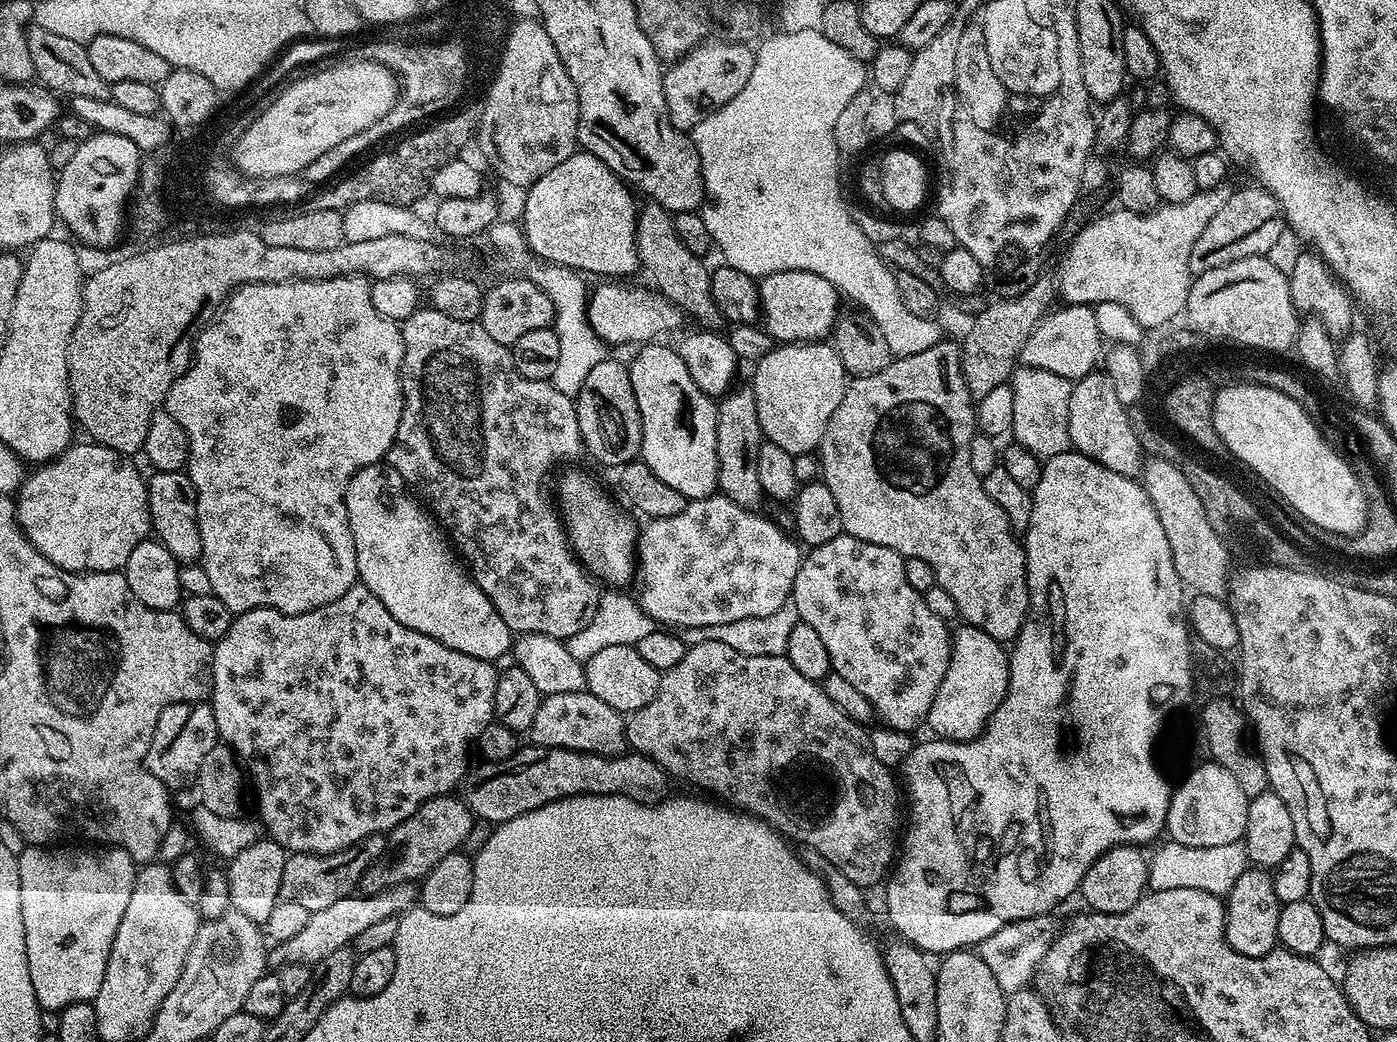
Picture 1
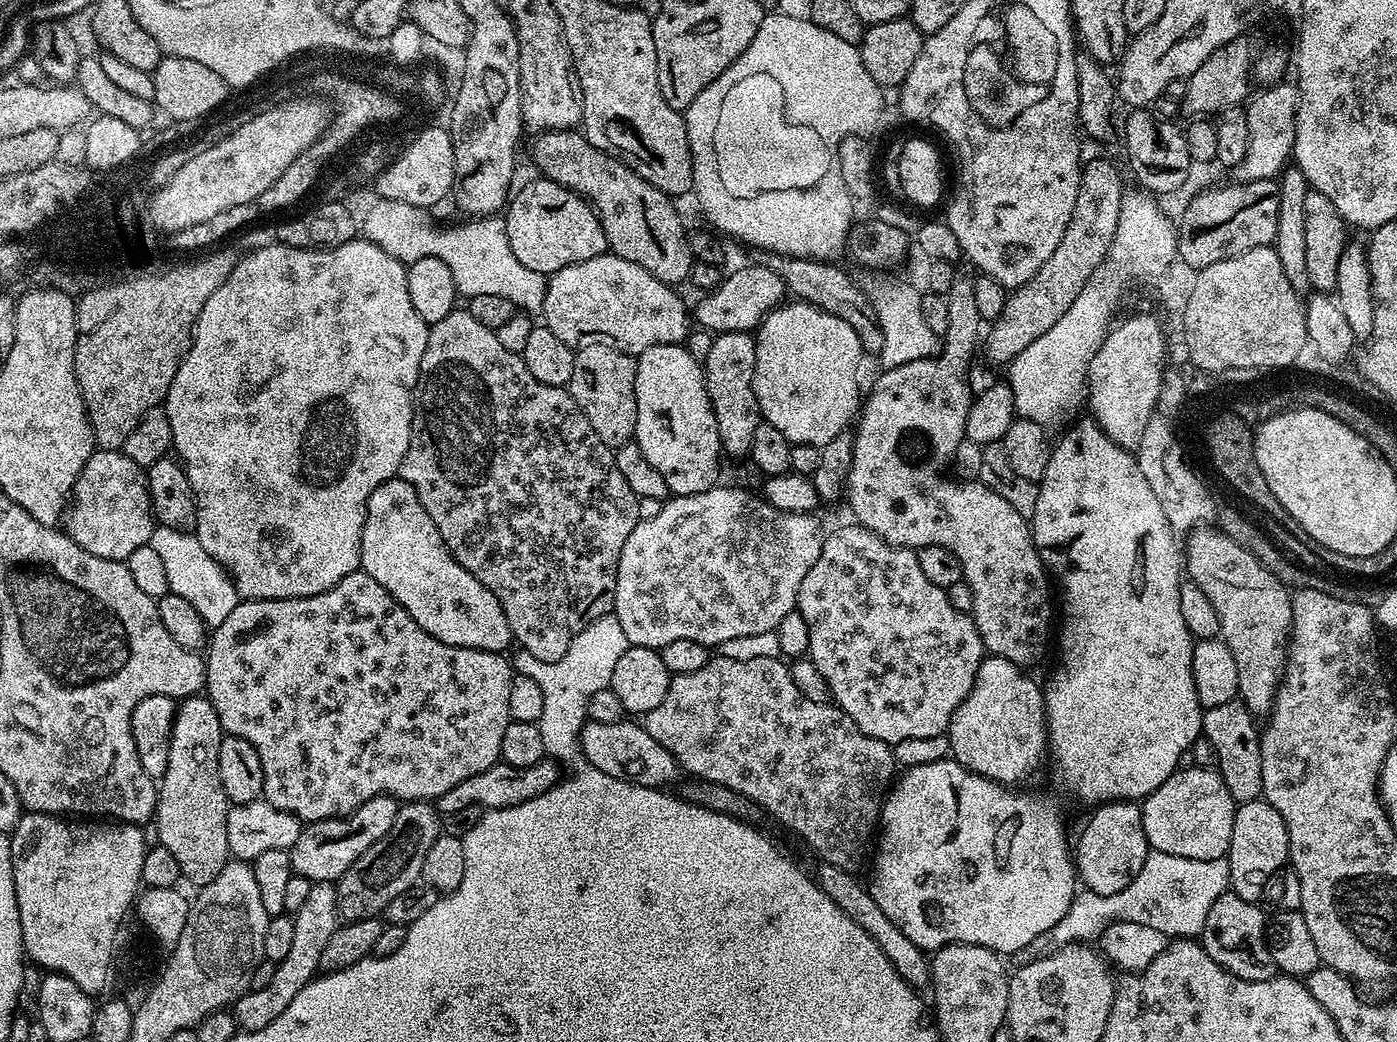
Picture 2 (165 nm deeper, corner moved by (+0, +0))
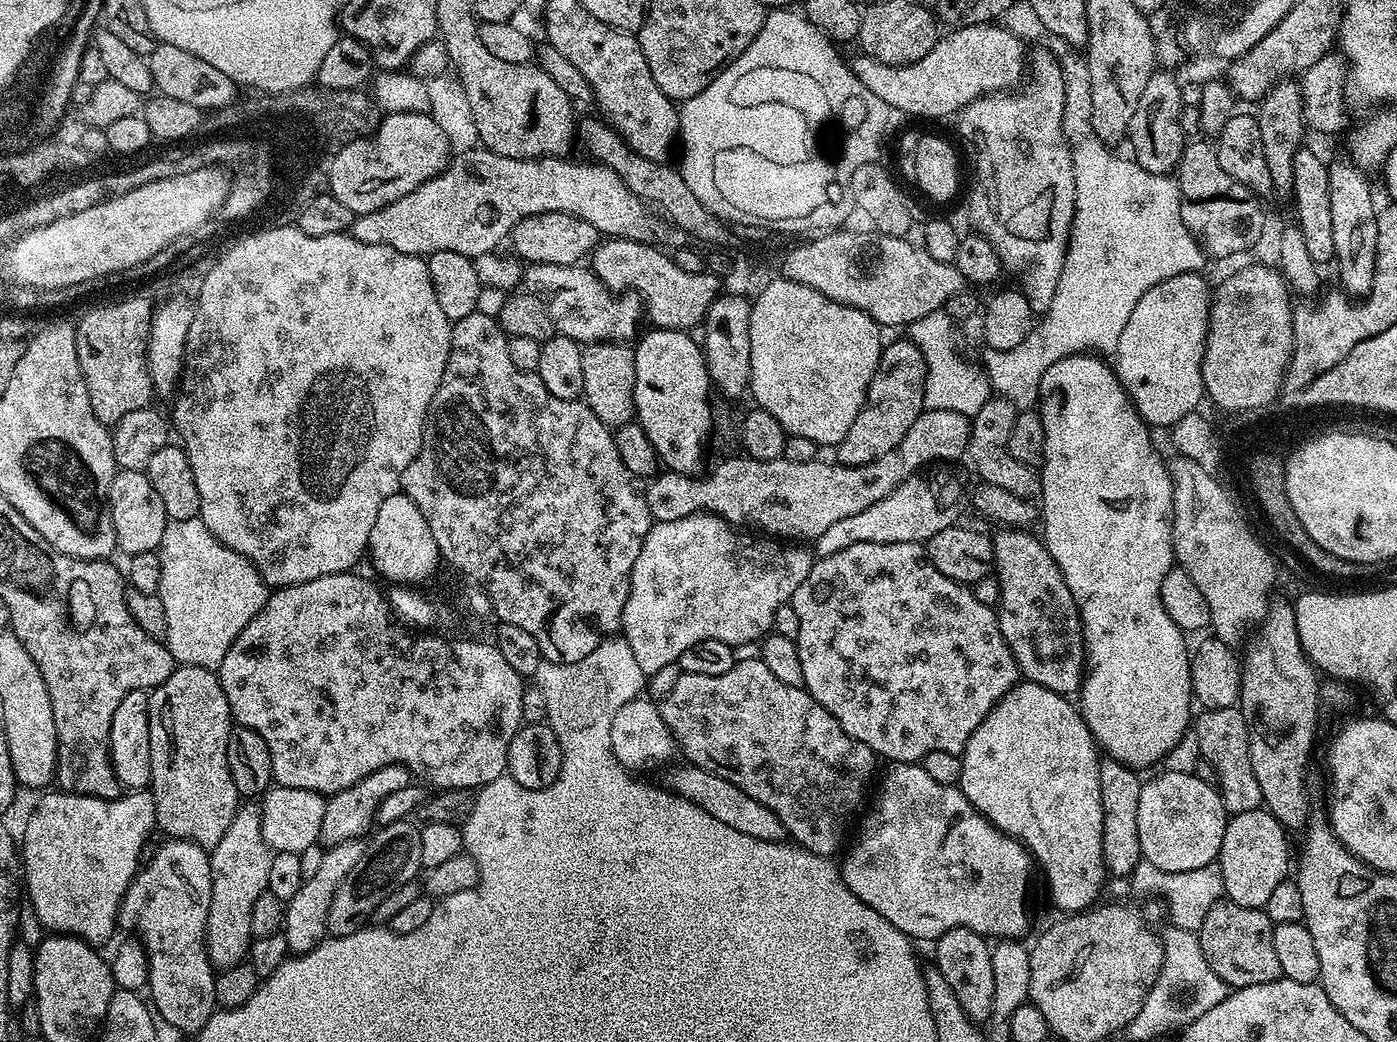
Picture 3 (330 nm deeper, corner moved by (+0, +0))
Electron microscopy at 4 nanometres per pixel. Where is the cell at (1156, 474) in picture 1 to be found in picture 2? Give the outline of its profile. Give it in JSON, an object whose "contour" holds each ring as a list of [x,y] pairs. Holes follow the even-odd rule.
{"contour":[[[1201,526],[1193,528],[1191,532],[1187,533],[1186,540],[1188,540],[1188,548],[1183,549],[1182,560],[1186,565],[1186,576],[1191,583],[1198,586],[1198,590],[1202,590],[1202,594],[1206,594],[1206,598],[1210,598],[1211,604],[1214,606],[1214,611],[1218,614],[1218,622],[1220,623],[1219,639],[1230,648],[1230,653],[1234,656],[1234,661],[1237,663],[1237,690],[1239,699],[1243,700],[1245,706],[1252,711],[1253,716],[1257,718],[1267,717],[1268,713],[1272,711],[1272,703],[1276,697],[1276,691],[1280,689],[1280,682],[1284,678],[1284,665],[1286,663],[1286,641],[1289,639],[1292,631],[1292,598],[1293,593],[1285,585],[1282,584],[1274,576],[1270,574],[1269,570],[1266,570],[1265,566],[1262,566],[1261,562],[1258,562],[1257,558],[1254,558],[1250,554],[1249,550],[1244,550],[1242,546],[1238,546],[1237,542],[1234,542],[1224,532],[1216,526]]]}

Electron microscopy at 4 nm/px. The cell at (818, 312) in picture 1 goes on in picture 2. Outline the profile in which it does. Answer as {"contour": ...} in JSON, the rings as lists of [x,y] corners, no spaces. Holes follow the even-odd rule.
{"contour":[[[756,262],[749,268],[740,268],[737,272],[732,272],[721,279],[720,285],[712,292],[701,295],[700,301],[697,302],[696,308],[694,304],[694,320],[701,329],[707,330],[713,334],[721,332],[752,332],[759,328],[760,323],[773,312],[774,309],[780,307],[785,299],[786,289],[784,287],[784,279],[778,274],[774,274],[774,270],[770,270],[762,262]]]}

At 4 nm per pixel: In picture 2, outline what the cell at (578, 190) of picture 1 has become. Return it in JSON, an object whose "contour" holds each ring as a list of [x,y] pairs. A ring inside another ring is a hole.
{"contour":[[[535,179],[509,199],[502,216],[514,258],[529,270],[551,274],[574,262],[605,255],[609,251],[606,234],[587,199],[553,180]]]}

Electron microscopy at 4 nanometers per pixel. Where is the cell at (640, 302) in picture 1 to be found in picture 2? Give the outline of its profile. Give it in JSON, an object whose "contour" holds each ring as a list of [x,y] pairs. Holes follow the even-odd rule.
{"contour":[[[605,254],[590,258],[586,262],[574,262],[574,266],[566,266],[551,273],[547,282],[546,294],[542,301],[543,327],[554,330],[554,334],[558,334],[558,338],[562,338],[562,342],[566,342],[573,350],[591,344],[605,344],[635,358],[650,350],[650,346],[684,344],[694,324],[689,305],[688,308],[684,305],[683,298],[676,293],[679,291],[673,285],[664,284],[654,278],[650,270],[642,270],[642,266],[626,262],[626,258]]]}

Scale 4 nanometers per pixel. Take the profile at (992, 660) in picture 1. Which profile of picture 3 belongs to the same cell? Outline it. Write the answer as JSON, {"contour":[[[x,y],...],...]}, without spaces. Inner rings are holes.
{"contour":[[[1017,682],[990,710],[990,714],[986,714],[978,730],[970,734],[962,753],[962,778],[958,785],[960,792],[974,806],[974,810],[981,812],[995,828],[1020,841],[1028,849],[1028,854],[1038,865],[1039,871],[1040,868],[1044,871],[1044,880],[1048,883],[1052,904],[1060,914],[1075,914],[1093,907],[1101,899],[1100,891],[1104,888],[1104,880],[1106,881],[1106,869],[1102,858],[1102,790],[1098,782],[1101,759],[1098,745],[1093,740],[1092,731],[1086,726],[1079,707],[1067,696],[1060,696],[1054,690],[1046,690],[1046,686],[1027,682]]]}

